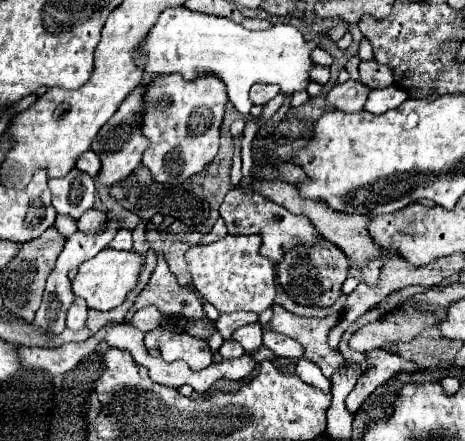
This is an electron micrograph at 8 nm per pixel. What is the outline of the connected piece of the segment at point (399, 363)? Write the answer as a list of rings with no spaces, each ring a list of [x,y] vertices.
[[[372,350],[366,352],[366,366],[368,370],[360,376],[357,384],[347,396],[345,400],[346,408],[356,414],[356,410],[364,404],[364,400],[378,388],[382,386],[388,378],[400,374],[400,372],[408,372],[414,370],[416,366],[408,360],[402,360],[396,354],[388,354],[384,350]]]

